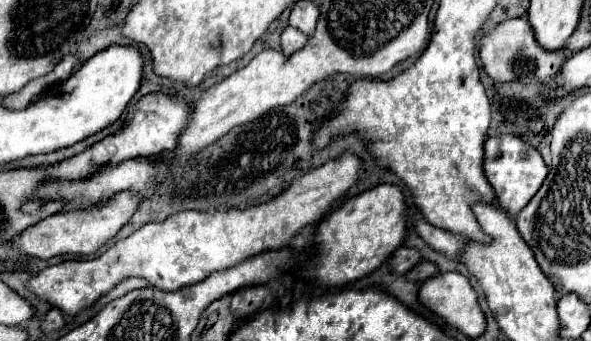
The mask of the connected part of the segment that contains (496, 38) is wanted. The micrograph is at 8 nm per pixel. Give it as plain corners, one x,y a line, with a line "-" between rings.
516,17
500,23
494,31
486,33
480,43
480,61
486,73
494,81
520,81
520,83
532,83
536,79
538,83
552,83
556,75
560,73
562,63
568,59
568,49
558,51
546,51
536,43
534,31
526,17

